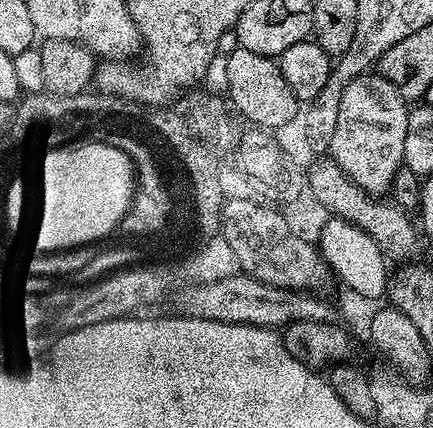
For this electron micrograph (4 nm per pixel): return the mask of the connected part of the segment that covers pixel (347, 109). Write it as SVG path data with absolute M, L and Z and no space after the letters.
M378 73L359 75L343 89L337 124L334 127L329 150L335 162L368 194L385 194L391 188L394 173L403 166L409 110L406 100L398 93L397 87Z

